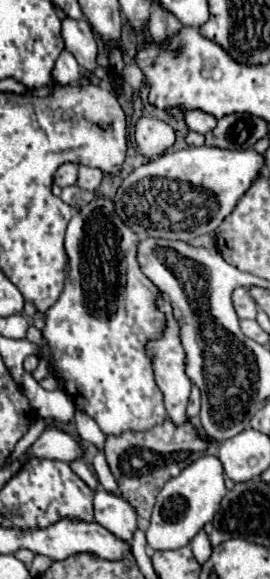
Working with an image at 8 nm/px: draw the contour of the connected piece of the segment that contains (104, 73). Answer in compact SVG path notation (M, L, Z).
M70 17L62 19L62 39L66 51L70 51L86 71L94 73L100 79L114 79L114 75L108 69L96 65L98 47L92 27L86 19L78 19L78 21Z

